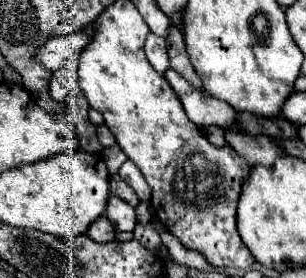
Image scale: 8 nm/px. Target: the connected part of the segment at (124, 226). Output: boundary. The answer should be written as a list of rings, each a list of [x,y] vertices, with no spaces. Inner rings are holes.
[[[109,196],[105,216],[119,232],[131,232],[135,228],[135,208],[123,202],[119,196]]]

